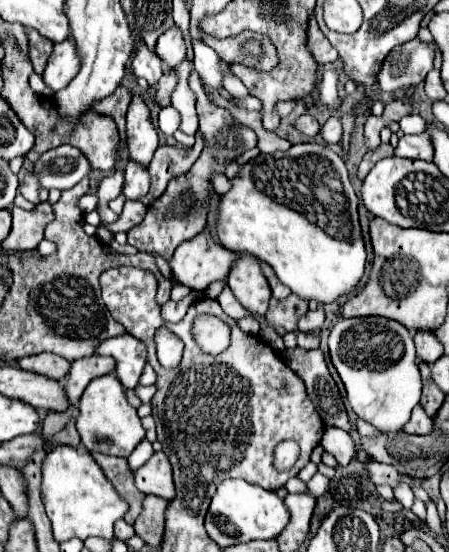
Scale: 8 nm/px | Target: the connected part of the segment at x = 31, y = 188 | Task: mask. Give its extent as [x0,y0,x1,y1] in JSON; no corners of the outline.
[19,174,47,204]

